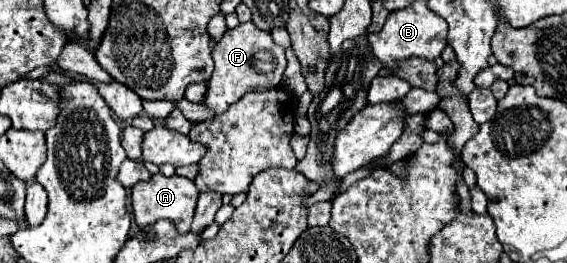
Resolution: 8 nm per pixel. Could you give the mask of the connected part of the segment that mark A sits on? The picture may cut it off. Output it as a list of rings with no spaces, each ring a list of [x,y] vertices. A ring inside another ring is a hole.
[[[157,173],[149,179],[149,183],[137,183],[131,189],[131,199],[133,199],[131,205],[133,205],[135,221],[139,227],[145,227],[145,225],[151,225],[159,219],[173,219],[177,223],[177,229],[181,233],[187,233],[191,229],[191,219],[195,213],[197,195],[199,195],[199,191],[191,179],[179,177],[179,175],[165,177],[165,175]]]

